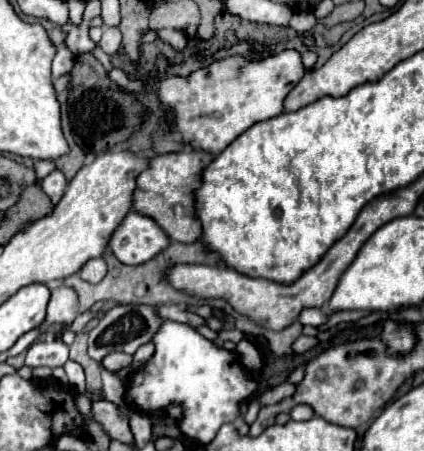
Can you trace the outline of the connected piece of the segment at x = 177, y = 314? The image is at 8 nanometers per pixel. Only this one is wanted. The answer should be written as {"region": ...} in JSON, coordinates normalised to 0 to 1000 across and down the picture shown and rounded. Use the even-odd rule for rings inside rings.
{"region":[[[417,674],[370,678],[366,692],[375,692],[375,701],[384,701],[389,710],[408,710],[408,714],[436,714],[450,723],[479,723],[483,718],[483,710],[474,701],[465,701],[450,687],[427,687],[427,678],[417,678]]]}

